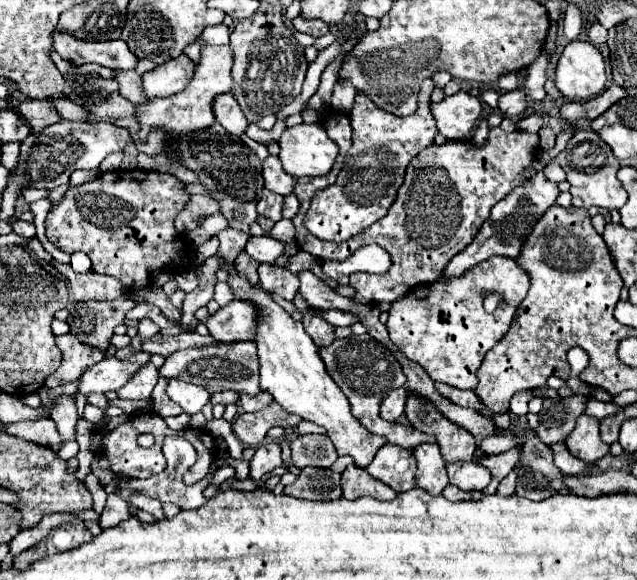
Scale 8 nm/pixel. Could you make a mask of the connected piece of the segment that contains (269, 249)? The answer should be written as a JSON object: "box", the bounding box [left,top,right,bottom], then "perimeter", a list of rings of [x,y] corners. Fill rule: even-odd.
{"box":[245,237,293,263],"perimeter":[[[251,237],[245,251],[259,263],[275,263],[281,255],[291,255],[293,247],[271,237]]]}

